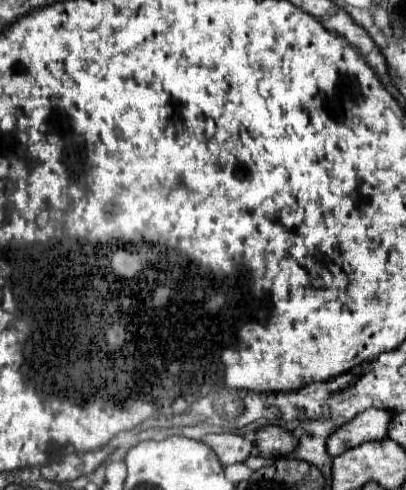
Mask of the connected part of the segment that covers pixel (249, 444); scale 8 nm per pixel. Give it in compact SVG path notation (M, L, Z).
M209 434L203 438L203 442L215 450L215 454L219 456L223 466L229 466L235 462L245 462L255 450L253 440L249 440L241 434Z

